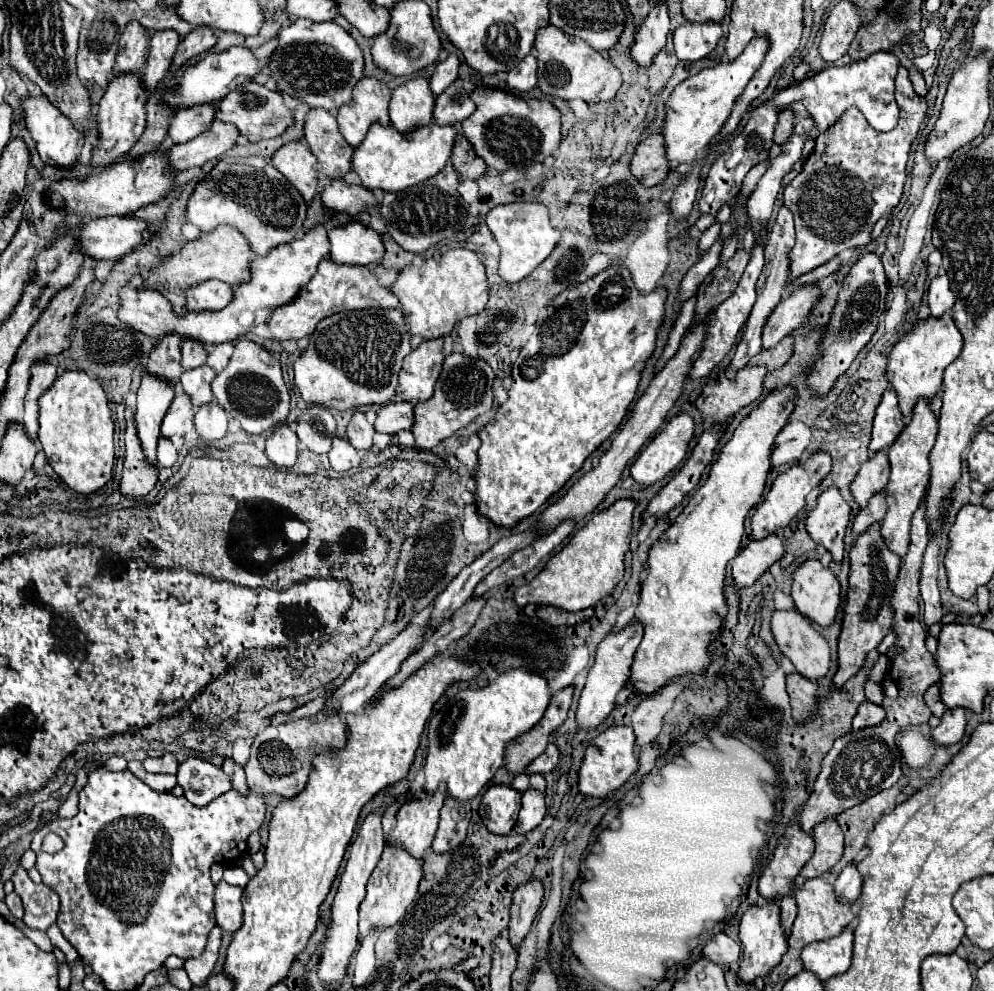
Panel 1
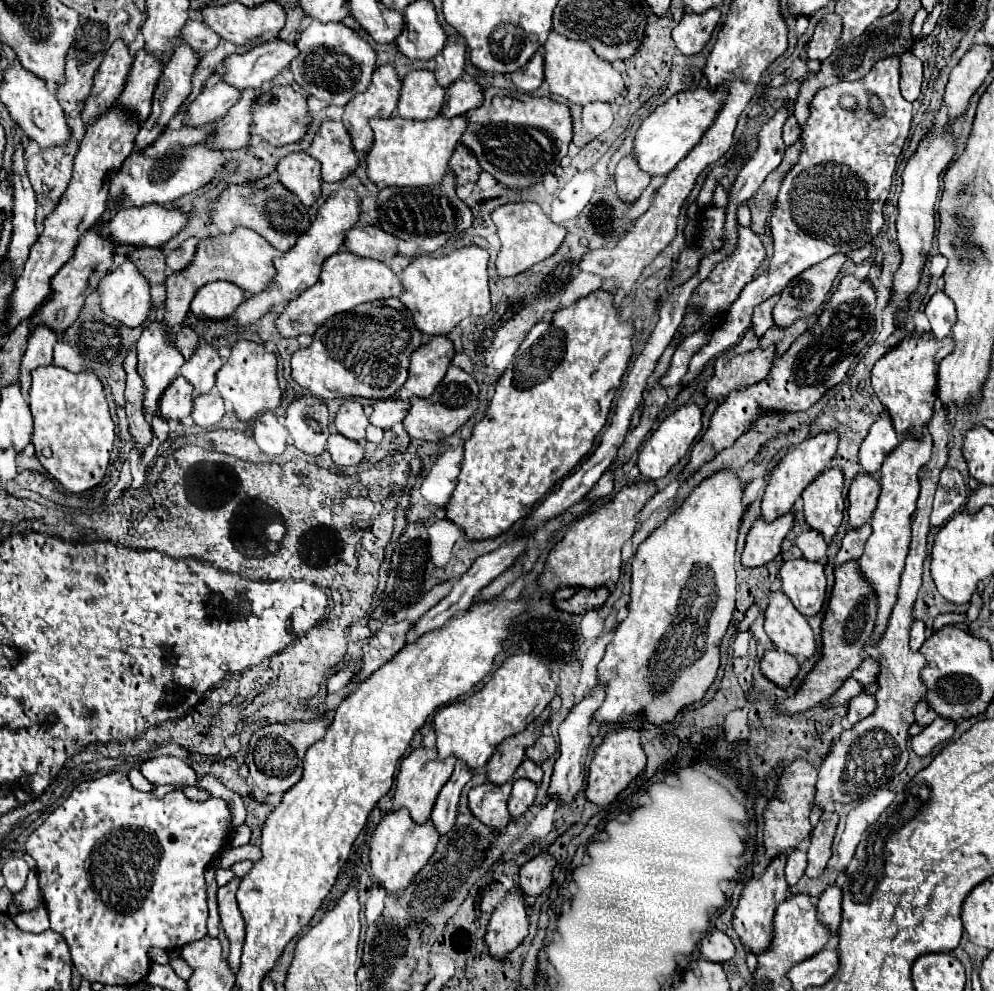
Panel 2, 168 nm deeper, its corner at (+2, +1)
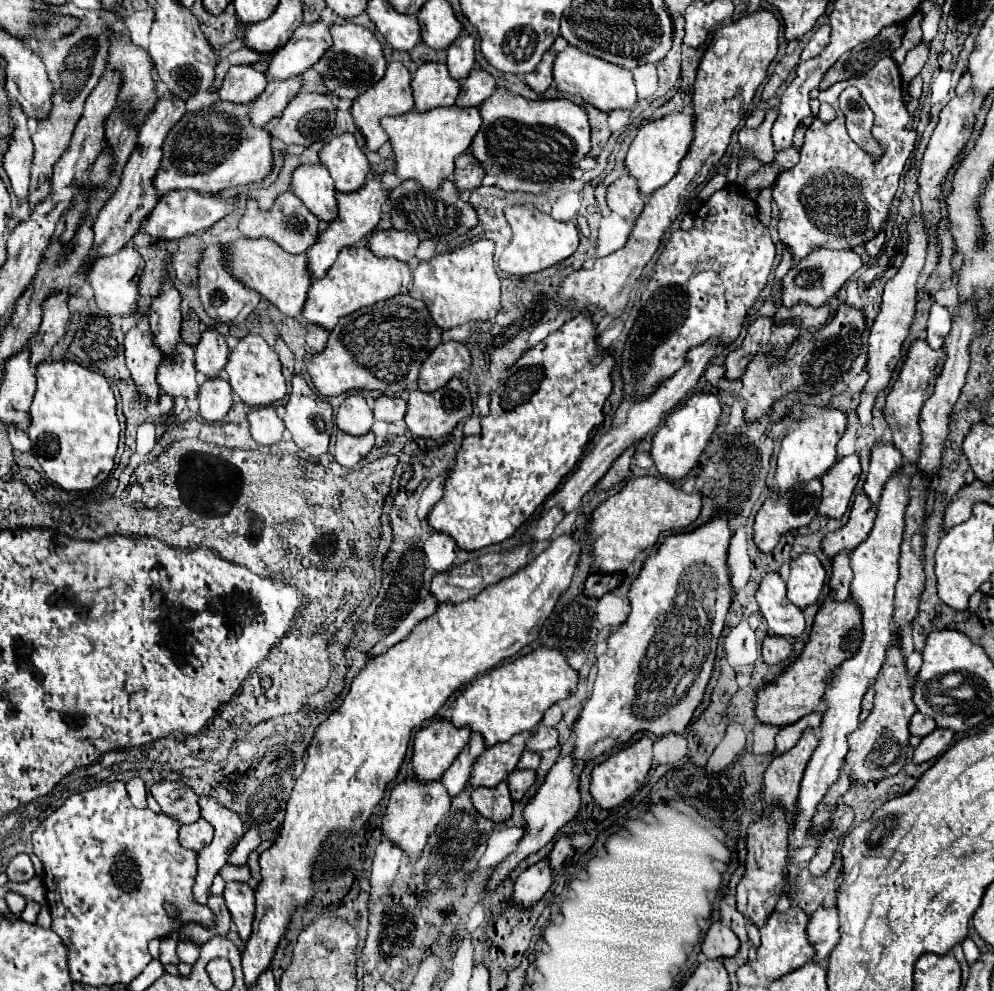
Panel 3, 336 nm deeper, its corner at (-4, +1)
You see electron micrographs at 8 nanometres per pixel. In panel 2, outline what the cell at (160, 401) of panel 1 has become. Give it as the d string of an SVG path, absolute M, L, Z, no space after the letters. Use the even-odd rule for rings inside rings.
M151 322L141 332L141 336L137 340L137 356L139 356L139 374L145 382L145 398L143 398L145 414L153 416L157 412L163 390L173 382L173 378L179 376L179 370L185 364L185 358L181 356L181 352L177 352L177 348L173 344L173 336L169 336L163 322Z

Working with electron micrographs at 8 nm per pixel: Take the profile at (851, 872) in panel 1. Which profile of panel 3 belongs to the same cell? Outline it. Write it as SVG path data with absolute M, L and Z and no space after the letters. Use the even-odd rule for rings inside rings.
M819 906L807 926L807 934L811 944L815 944L815 960L825 960L835 944L839 942L839 920L837 920L837 908L825 908Z

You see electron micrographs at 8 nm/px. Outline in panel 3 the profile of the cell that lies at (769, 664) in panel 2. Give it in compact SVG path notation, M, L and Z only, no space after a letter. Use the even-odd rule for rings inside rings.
M767 636L763 640L763 660L767 664L783 664L791 658L793 646L789 640L783 640L781 636Z

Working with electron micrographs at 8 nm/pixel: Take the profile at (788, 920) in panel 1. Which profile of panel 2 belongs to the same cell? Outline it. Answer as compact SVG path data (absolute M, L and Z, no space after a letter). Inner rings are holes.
M795 848L793 852L789 852L787 868L785 868L789 886L797 884L797 880L799 880L799 878L803 876L803 872L805 872L805 866L807 866L807 852L805 852L805 848Z

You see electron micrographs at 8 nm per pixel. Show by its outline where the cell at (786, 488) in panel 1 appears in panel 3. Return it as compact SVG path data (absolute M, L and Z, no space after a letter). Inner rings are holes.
M807 406L803 412L807 412L795 430L791 430L781 444L781 452L777 458L777 470L775 470L775 482L777 482L777 494L783 496L793 488L803 486L805 482L811 482L815 478L821 478L831 464L837 460L837 442L845 432L845 414L831 408L815 408Z

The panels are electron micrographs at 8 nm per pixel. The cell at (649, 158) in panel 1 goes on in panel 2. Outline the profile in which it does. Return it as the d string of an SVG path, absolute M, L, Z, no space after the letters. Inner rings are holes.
M631 154L625 156L617 164L613 178L615 178L619 200L623 200L627 204L635 202L643 194L643 190L649 186L649 182L651 182L649 174L641 172L641 168L637 166L637 162L635 162L635 158Z

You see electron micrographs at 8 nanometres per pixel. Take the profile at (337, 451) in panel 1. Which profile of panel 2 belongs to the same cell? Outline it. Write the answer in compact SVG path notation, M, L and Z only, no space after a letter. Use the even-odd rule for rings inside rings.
M333 432L327 442L327 452L331 454L333 462L339 466L353 466L363 460L363 446L345 438L339 432Z

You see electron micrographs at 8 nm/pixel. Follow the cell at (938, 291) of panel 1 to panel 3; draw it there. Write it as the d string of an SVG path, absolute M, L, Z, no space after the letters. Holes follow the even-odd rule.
M933 304L931 306L931 314L929 314L929 322L927 322L927 342L931 348L939 350L951 330L951 322L953 322L953 314L949 308Z

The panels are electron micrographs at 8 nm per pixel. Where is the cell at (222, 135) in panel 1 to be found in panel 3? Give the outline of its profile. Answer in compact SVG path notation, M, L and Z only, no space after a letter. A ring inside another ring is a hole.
M289 78L289 80L275 80L269 82L267 88L263 90L263 94L259 94L253 102L251 102L251 110L249 110L249 120L255 128L261 128L267 120L279 116L279 112L283 112L283 108L289 104L289 100L301 90L301 78Z

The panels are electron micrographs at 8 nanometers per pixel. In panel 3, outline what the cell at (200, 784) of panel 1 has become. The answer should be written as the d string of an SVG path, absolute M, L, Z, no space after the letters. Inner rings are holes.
M199 818L199 822L195 822L195 824L181 826L181 830L179 830L179 842L191 850L201 850L211 840L213 840L213 828L205 818Z

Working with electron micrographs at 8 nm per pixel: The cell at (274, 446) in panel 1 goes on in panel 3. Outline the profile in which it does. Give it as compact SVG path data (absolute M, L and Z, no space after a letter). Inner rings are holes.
M273 406L251 410L249 416L247 416L247 420L249 420L251 434L257 440L257 444L273 446L273 444L281 442L283 432L285 432L285 424L277 416L277 412L275 412Z

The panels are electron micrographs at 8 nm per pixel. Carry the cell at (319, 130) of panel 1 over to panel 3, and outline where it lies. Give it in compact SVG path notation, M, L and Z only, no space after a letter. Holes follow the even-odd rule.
M343 132L327 142L319 152L321 164L331 172L335 188L341 192L355 192L363 186L369 172L369 160L357 146L355 134Z

